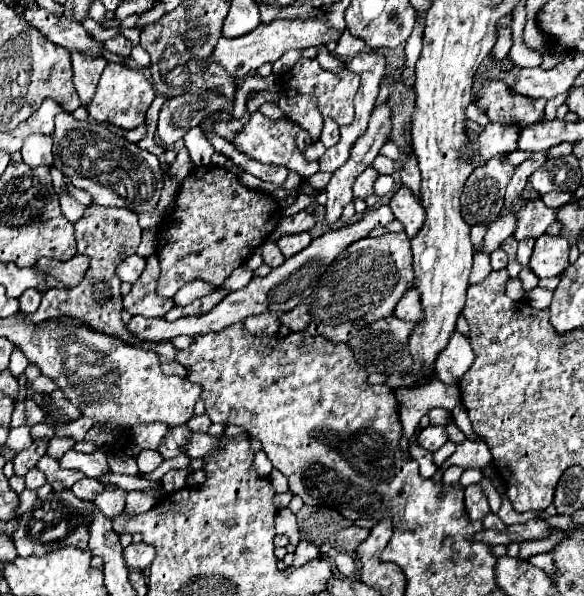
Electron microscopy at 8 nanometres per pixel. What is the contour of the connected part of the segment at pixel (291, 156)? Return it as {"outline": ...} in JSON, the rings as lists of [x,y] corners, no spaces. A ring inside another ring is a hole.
{"outline":[[[255,111],[247,123],[247,127],[235,135],[233,145],[247,153],[249,157],[261,161],[261,163],[273,163],[273,165],[283,165],[291,171],[297,172],[302,179],[307,179],[317,173],[317,161],[305,161],[301,151],[297,151],[295,147],[295,135],[301,131],[301,127],[289,119],[279,119],[279,121],[271,121],[265,115],[261,115],[259,111]]]}

